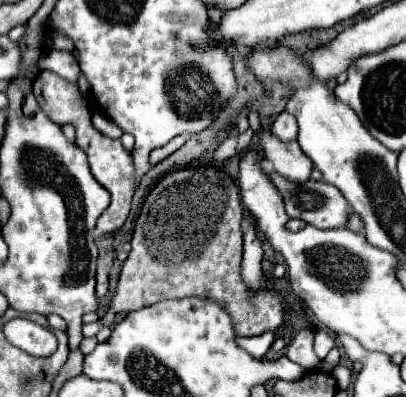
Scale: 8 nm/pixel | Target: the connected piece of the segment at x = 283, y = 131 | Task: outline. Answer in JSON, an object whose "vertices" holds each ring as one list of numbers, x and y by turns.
{"vertices":[[280,113,276,117,276,121,272,123,272,135,276,135,282,143,292,143,296,141,298,137,298,125,296,125,296,119,288,113]]}

